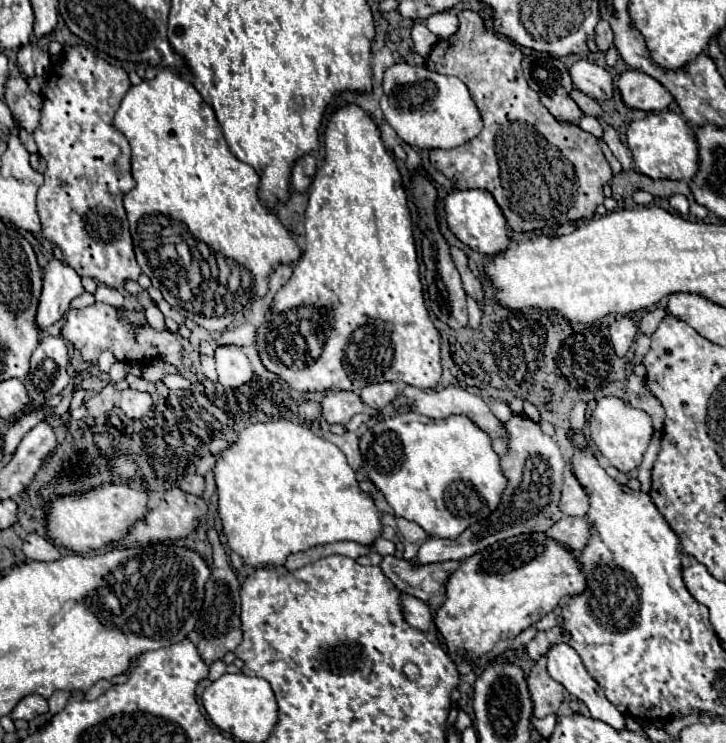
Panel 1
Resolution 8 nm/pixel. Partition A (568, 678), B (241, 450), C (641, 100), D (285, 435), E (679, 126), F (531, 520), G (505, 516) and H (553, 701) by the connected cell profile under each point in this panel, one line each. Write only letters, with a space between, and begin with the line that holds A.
A
B D
C
E
F G
H

